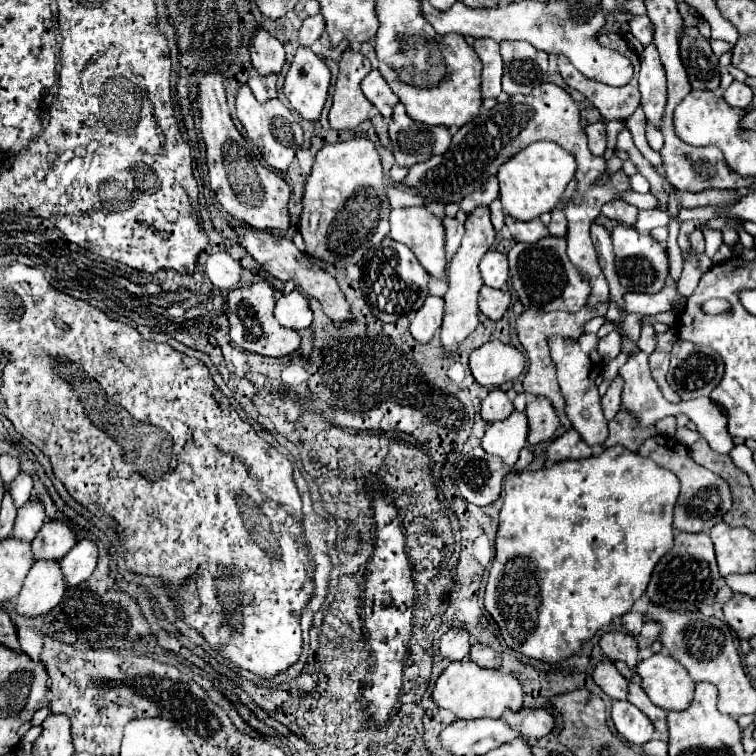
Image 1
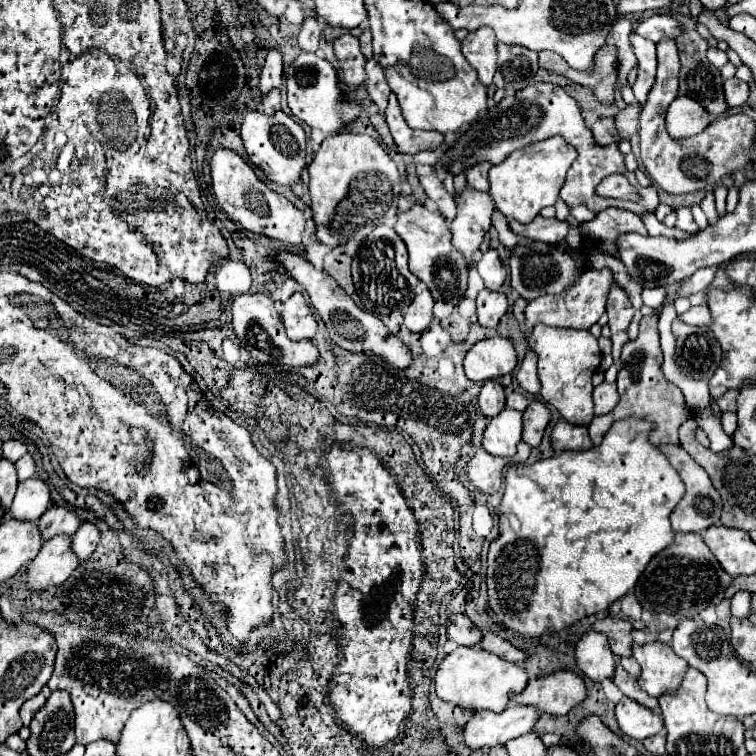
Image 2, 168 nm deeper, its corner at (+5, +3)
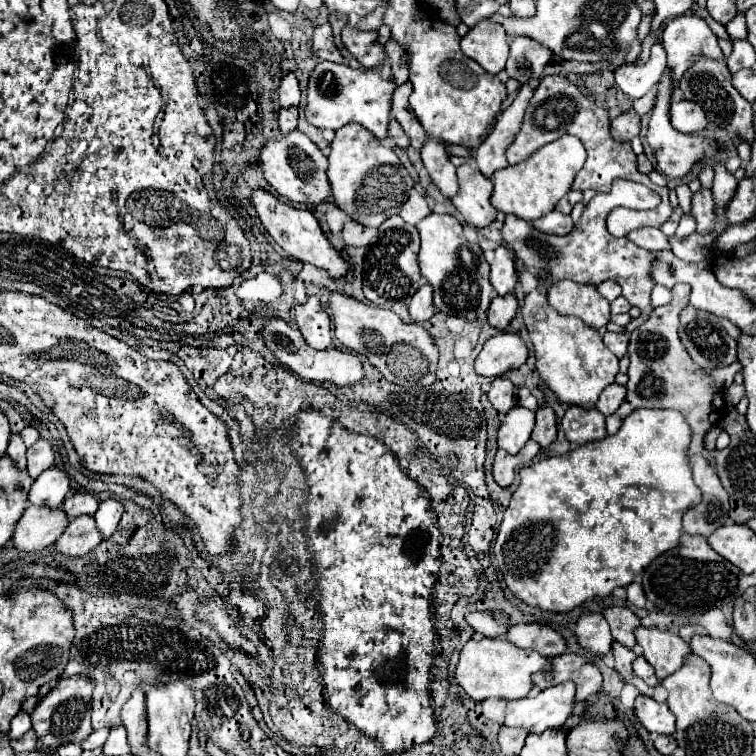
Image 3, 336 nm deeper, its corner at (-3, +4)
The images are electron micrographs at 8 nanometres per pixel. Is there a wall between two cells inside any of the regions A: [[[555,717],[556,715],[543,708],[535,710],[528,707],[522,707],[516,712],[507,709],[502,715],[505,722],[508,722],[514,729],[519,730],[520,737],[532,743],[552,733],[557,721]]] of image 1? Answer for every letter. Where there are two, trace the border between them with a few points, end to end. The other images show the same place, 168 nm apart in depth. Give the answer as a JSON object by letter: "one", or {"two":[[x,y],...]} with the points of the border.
{"A":"one"}

